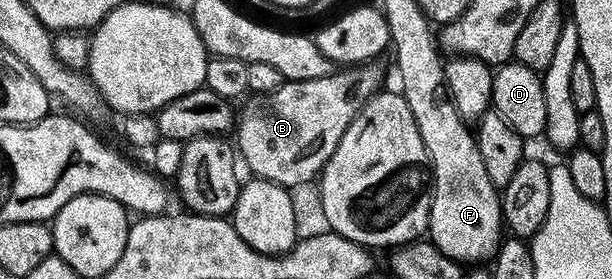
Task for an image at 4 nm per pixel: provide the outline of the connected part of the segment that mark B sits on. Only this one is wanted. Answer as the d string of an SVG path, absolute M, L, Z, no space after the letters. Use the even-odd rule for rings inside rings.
M378 66L344 67L322 79L285 81L278 91L249 96L234 136L235 148L243 164L248 164L249 174L285 187L304 185L312 176L313 180L334 155L352 120L360 116L360 108L381 92Z

